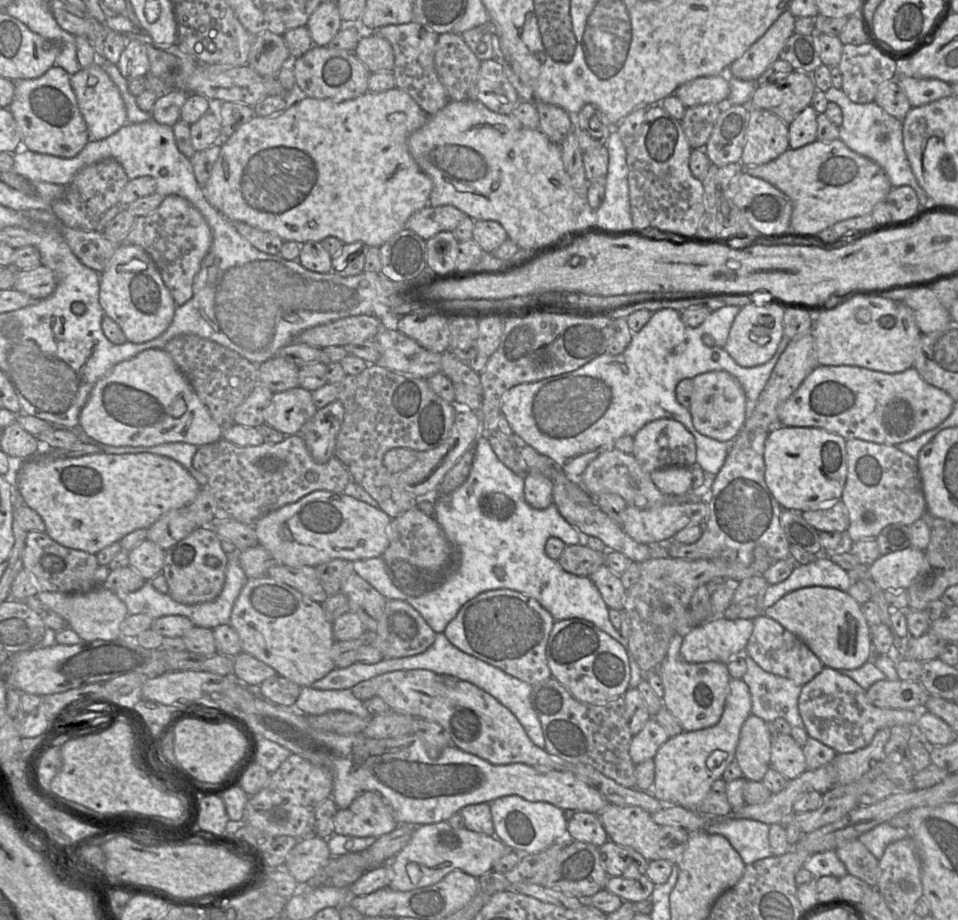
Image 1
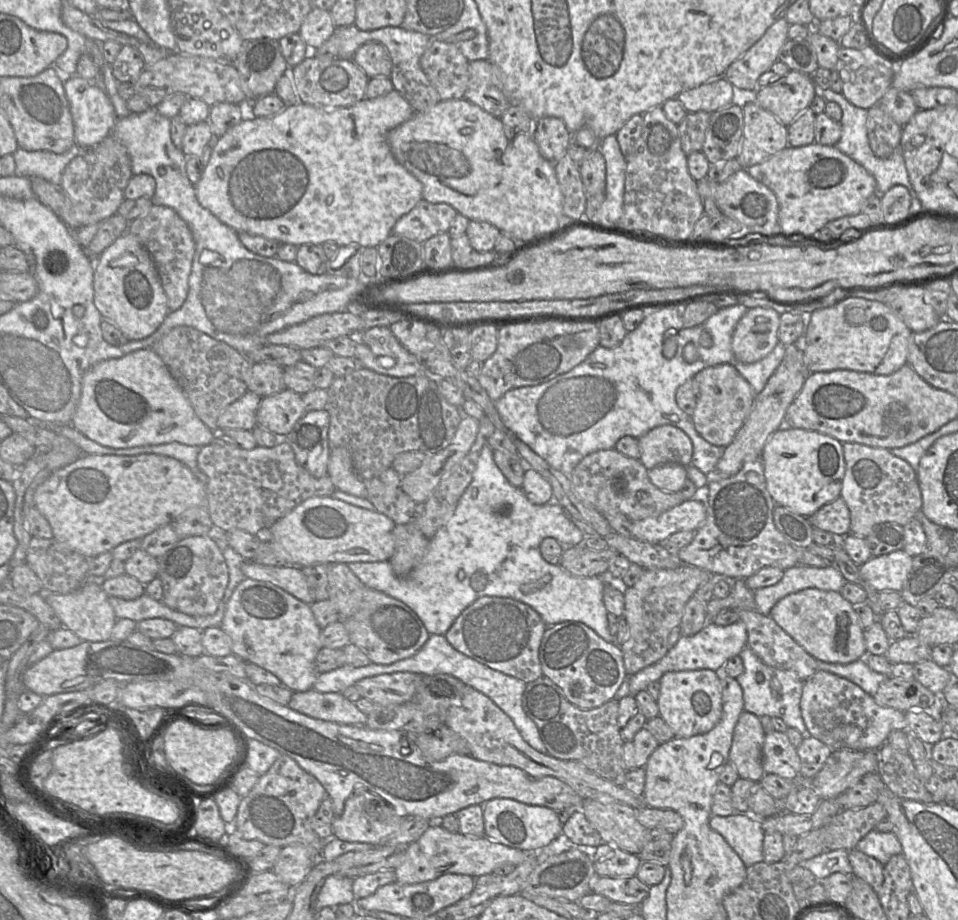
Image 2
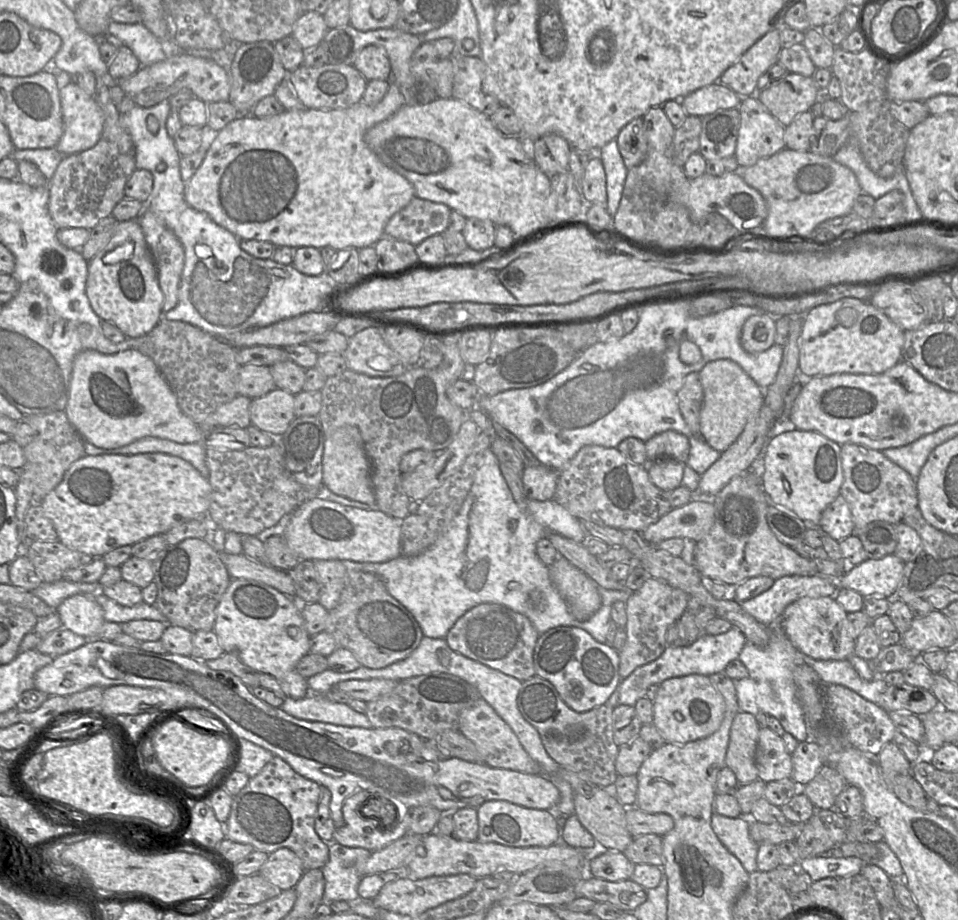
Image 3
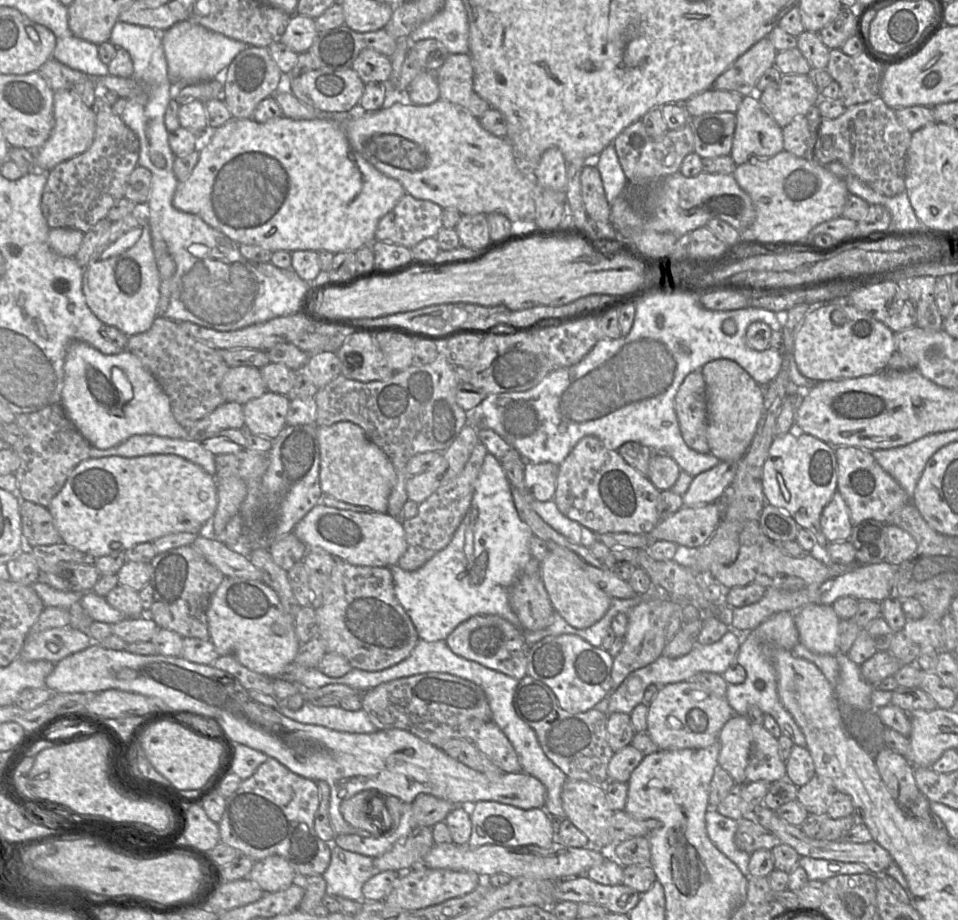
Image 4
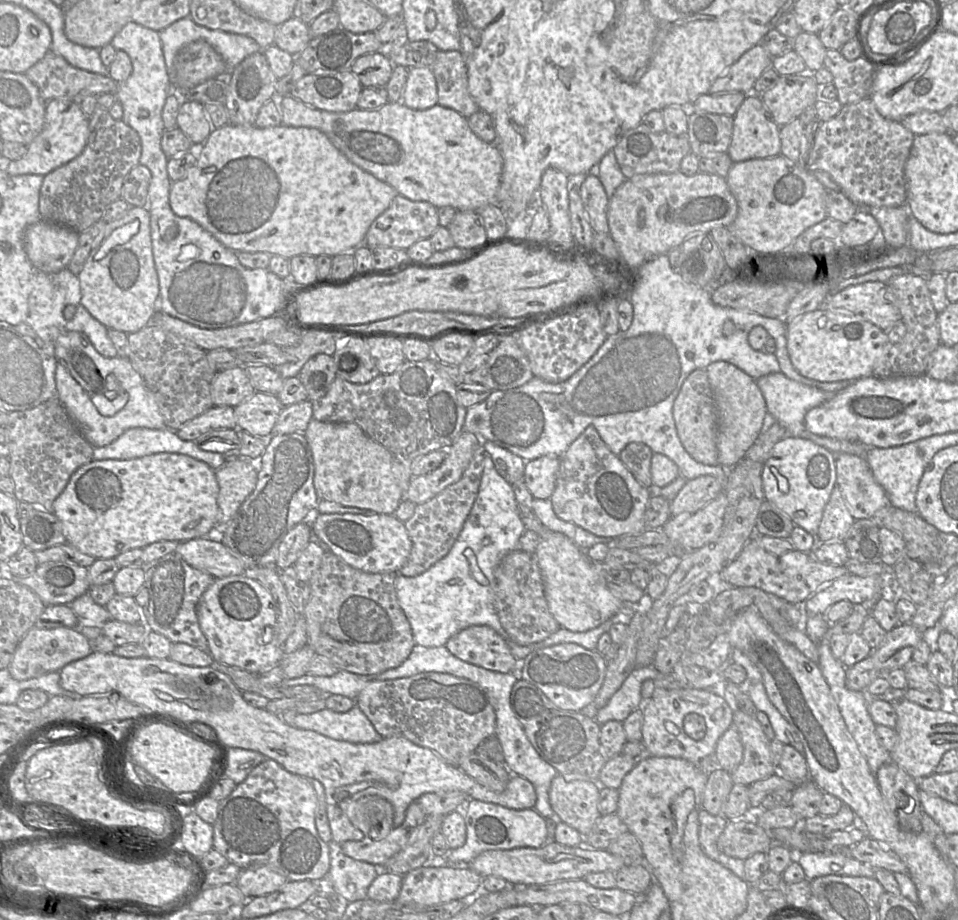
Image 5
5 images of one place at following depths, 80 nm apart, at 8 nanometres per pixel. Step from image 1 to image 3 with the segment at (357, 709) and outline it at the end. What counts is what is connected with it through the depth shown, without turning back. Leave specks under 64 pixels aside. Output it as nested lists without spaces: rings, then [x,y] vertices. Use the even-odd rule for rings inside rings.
[[[310,693],[302,699],[287,697],[281,708],[286,713],[303,720],[372,728],[371,722],[364,713],[353,710],[346,703],[332,701],[324,694]]]

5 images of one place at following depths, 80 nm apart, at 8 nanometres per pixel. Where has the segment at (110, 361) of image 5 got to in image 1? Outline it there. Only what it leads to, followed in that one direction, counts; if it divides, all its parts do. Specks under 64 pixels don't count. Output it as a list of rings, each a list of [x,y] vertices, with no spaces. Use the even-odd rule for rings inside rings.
[[[164,349],[145,350],[116,364],[98,380],[81,410],[78,428],[92,442],[114,447],[153,447],[166,443],[189,443],[201,447],[217,442],[223,433]]]

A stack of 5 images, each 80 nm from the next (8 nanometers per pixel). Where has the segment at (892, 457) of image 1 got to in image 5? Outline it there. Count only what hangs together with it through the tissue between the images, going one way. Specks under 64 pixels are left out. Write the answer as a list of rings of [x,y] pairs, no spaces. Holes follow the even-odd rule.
[[[840,453],[835,463],[836,485],[855,520],[870,519],[880,509],[892,506],[863,457]]]

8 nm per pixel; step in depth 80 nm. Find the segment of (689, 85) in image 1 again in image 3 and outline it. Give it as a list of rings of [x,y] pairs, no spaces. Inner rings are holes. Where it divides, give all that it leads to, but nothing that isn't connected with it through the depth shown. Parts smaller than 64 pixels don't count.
[[[715,82],[685,96],[682,107],[688,116],[704,117],[717,110],[738,108],[741,100],[732,89]]]

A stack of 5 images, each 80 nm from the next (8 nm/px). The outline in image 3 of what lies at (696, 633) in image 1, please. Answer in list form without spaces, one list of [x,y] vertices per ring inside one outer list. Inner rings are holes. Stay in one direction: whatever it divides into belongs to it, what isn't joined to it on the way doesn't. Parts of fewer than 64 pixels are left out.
[[[733,626],[725,633],[709,635],[701,633],[699,637],[689,646],[668,645],[665,651],[656,660],[636,668],[627,678],[619,684],[619,704],[635,706],[636,702],[646,696],[651,685],[660,685],[663,681],[700,674],[709,676],[711,674],[724,672],[728,663],[738,659],[739,654],[746,643],[746,637],[742,631]]]

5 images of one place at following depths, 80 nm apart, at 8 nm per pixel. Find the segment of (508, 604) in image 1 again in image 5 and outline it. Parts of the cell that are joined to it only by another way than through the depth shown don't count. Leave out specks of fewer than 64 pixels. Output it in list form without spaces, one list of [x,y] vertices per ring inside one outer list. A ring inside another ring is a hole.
[[[485,625],[467,627],[445,644],[460,660],[501,673],[517,672],[520,661],[511,653],[508,639]]]

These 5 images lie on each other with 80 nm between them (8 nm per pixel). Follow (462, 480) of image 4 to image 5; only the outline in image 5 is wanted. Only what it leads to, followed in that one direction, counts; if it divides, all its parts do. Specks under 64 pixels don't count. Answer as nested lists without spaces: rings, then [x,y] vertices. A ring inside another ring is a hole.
[[[479,446],[462,477],[429,501],[416,505],[413,516],[404,522],[412,542],[412,549],[407,562],[400,569],[401,575],[406,577],[418,576],[449,553],[477,497],[483,471],[483,459],[486,454],[483,446]]]

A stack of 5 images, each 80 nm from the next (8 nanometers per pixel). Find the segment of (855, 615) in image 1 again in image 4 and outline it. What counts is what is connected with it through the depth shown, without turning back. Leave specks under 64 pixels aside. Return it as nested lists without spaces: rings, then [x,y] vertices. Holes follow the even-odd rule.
[[[809,603],[794,613],[799,642],[816,654],[835,656],[839,651],[840,619],[831,605]]]

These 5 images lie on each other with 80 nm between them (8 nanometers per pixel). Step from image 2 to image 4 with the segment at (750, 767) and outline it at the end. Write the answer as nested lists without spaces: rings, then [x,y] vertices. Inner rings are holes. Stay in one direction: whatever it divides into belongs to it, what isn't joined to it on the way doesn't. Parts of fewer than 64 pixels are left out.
[[[735,713],[718,735],[718,765],[731,775],[735,784],[747,784],[745,769],[749,760],[751,741],[750,721],[746,716]]]

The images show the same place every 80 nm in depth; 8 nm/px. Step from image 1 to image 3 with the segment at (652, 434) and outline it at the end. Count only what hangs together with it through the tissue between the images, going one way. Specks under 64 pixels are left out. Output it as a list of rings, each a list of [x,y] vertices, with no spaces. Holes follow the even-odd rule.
[[[674,430],[656,434],[644,444],[648,463],[660,458],[671,458],[686,464],[690,452],[689,439]]]

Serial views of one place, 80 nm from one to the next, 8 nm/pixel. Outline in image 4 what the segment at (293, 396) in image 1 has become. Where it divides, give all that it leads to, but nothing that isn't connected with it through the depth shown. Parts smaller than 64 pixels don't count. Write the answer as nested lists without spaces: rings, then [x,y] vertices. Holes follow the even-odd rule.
[[[270,391],[248,401],[243,405],[244,428],[270,440],[275,439],[286,426],[290,401],[288,396]]]

